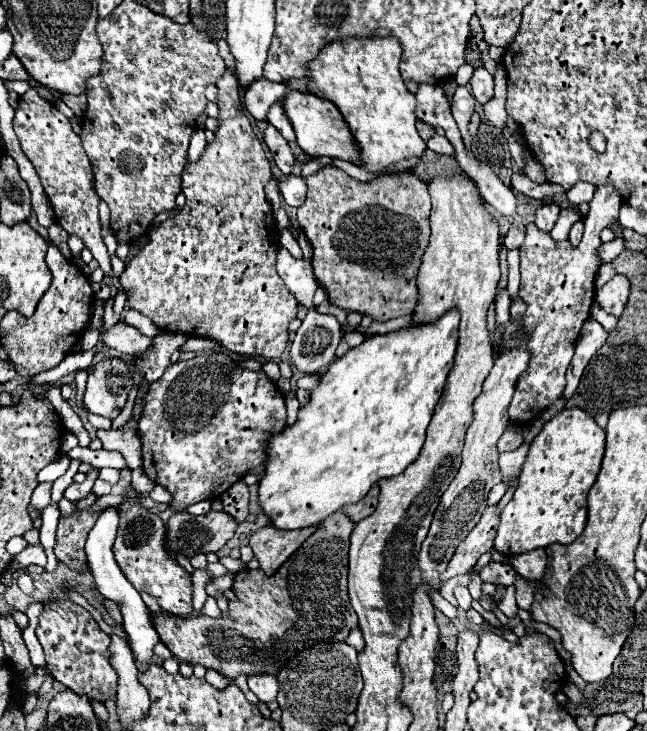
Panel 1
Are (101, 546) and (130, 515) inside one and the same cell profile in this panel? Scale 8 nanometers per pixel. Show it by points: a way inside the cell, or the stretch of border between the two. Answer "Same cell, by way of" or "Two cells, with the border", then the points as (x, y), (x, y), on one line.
Two cells, with the border (119, 505), (120, 524), (112, 551), (117, 564), (119, 564), (119, 568), (127, 577), (127, 580), (141, 593)

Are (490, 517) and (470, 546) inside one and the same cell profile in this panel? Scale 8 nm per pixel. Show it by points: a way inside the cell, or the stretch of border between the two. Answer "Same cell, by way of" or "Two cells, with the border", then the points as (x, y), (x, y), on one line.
Same cell, by way of (476, 531)

